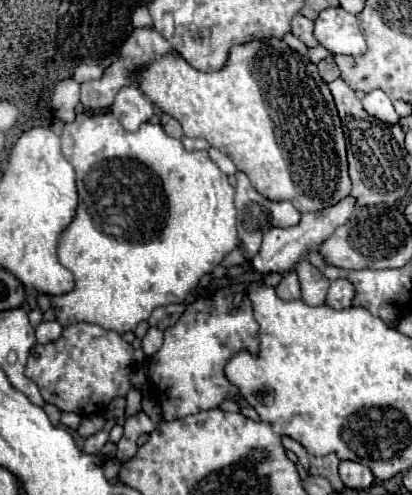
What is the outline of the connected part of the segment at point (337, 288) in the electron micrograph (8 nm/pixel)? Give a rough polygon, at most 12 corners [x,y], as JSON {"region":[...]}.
{"region":[[348,279],[330,283],[326,305],[346,309],[356,295]]}

